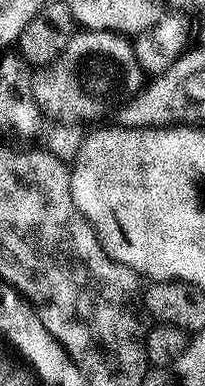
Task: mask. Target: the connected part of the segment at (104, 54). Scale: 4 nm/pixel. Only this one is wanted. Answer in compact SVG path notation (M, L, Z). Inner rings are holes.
M85 29L74 32L73 38L63 47L52 65L46 65L33 78L33 94L42 114L57 123L101 123L105 116L112 114L126 99L143 88L143 70L137 61L137 50L128 36L108 33L106 29Z

